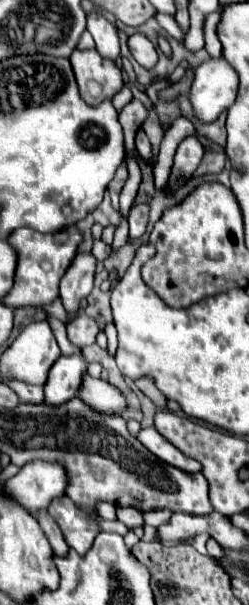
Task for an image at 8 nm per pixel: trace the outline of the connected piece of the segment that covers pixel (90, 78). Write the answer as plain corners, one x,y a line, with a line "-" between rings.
75,49
71,55
71,65
81,91
81,99
91,107
103,103
105,99
113,99
113,95
117,95
123,87
121,69
113,61
103,59
95,49

